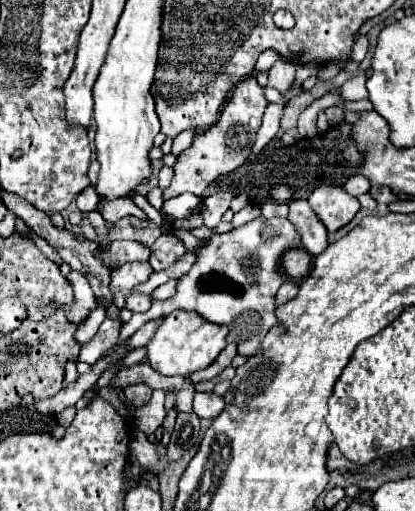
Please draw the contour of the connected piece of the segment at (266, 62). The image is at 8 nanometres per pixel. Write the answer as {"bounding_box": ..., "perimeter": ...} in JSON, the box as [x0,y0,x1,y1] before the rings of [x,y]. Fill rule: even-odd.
{"bounding_box":[254,51,280,73],"perimeter":[[[264,51],[264,53],[258,57],[258,61],[256,61],[254,73],[264,73],[264,71],[268,71],[268,69],[276,63],[276,59],[280,59],[280,55],[276,55],[276,51]]]}

